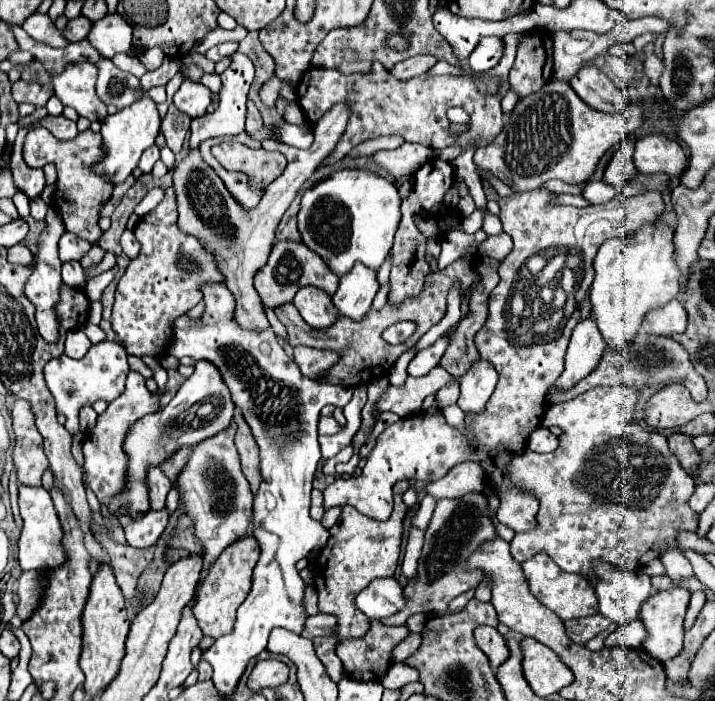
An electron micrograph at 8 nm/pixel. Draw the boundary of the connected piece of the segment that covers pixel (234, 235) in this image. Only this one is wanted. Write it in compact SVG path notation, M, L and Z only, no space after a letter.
M336 103L326 111L314 129L314 147L300 151L290 145L282 145L274 139L264 139L262 147L270 151L280 151L288 159L288 167L284 173L268 185L262 201L246 209L242 207L226 189L222 179L216 175L216 171L206 165L200 157L200 151L188 151L188 155L176 165L174 169L174 187L176 187L176 199L178 199L178 227L182 233L196 237L206 251L210 251L216 259L216 265L220 273L224 275L224 285L232 291L236 299L236 309L234 309L234 319L240 327L250 329L250 331L266 331L270 329L270 323L264 315L262 301L258 299L258 291L254 291L252 277L254 273L266 265L266 259L270 255L270 249L274 245L274 233L276 227L294 201L298 189L302 183L316 171L316 167L334 151L336 143L340 141L342 133L346 131L350 117L350 105L348 103Z

